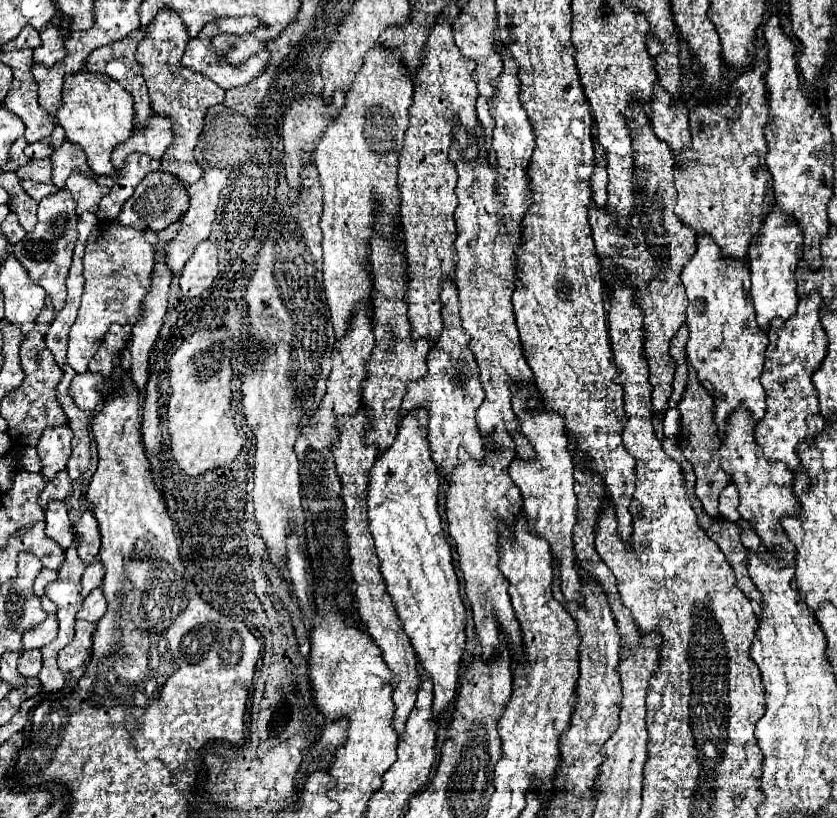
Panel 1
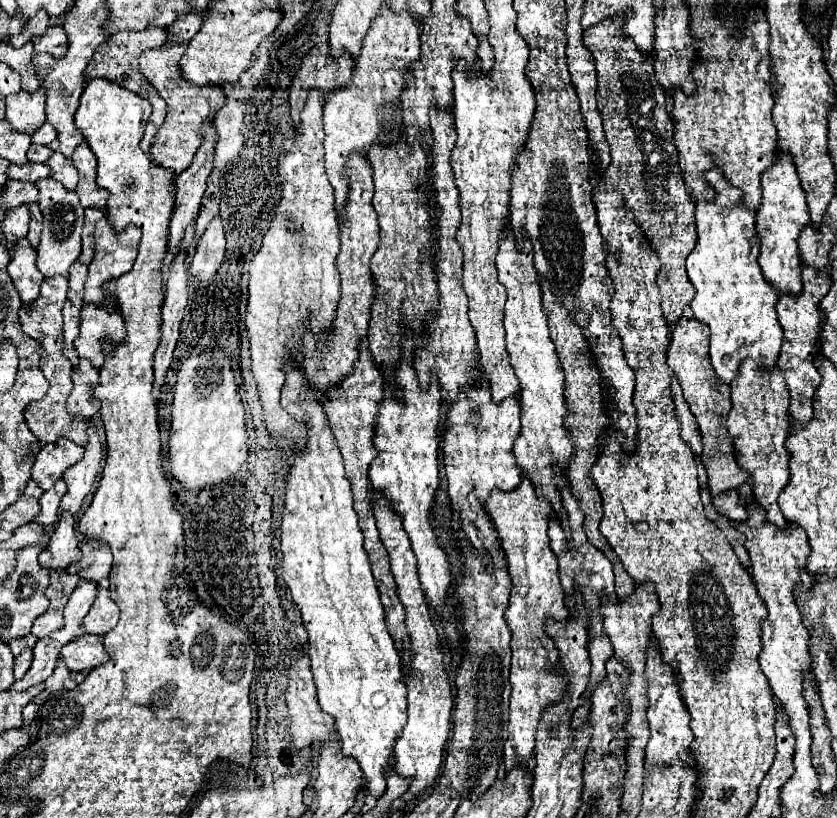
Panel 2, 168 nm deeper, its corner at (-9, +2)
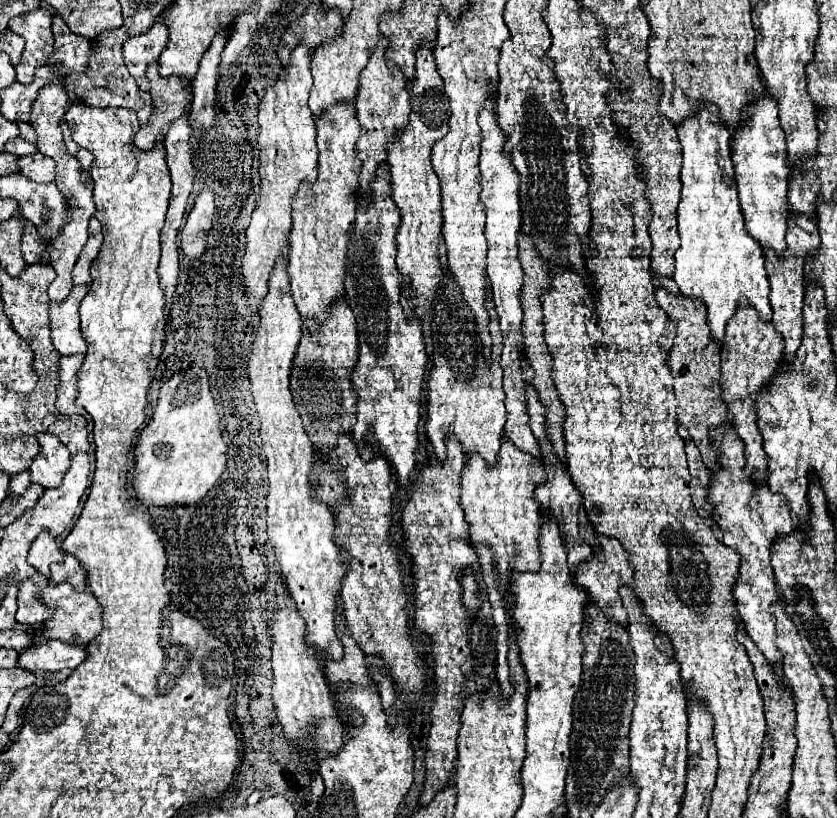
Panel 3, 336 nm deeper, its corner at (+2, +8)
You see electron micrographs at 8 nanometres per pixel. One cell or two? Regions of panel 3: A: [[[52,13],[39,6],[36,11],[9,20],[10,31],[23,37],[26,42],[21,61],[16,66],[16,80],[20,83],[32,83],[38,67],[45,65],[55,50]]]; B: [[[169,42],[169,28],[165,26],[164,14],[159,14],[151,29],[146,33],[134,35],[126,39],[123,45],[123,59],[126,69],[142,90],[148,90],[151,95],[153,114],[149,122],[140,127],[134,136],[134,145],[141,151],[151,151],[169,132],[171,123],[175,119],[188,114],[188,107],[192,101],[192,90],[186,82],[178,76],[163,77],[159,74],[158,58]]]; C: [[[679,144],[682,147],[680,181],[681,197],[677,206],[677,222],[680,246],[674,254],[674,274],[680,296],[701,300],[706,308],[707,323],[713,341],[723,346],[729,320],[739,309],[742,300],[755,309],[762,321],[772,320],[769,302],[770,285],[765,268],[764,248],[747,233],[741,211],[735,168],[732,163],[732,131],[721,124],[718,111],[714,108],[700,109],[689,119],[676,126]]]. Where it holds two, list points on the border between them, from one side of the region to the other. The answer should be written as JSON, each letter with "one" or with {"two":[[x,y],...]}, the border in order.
{"A":"one","B":{"two":[[157,60],[153,60],[146,67],[144,73],[148,89]]},"C":"one"}

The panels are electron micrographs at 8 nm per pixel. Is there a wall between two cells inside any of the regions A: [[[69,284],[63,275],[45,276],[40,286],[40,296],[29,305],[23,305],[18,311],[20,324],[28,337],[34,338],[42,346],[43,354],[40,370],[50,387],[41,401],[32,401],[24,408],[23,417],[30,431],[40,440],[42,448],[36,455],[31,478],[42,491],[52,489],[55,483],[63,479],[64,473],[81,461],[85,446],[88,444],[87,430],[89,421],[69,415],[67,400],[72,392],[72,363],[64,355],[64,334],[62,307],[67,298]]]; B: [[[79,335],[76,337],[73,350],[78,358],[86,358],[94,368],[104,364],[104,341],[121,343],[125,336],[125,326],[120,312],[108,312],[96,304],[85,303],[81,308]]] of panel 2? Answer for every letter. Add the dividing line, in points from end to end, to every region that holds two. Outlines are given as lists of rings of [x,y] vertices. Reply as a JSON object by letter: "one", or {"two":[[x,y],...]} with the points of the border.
{"A":{"two":[[42,446],[46,442],[52,442],[60,436],[66,436],[84,448]]},"B":"one"}

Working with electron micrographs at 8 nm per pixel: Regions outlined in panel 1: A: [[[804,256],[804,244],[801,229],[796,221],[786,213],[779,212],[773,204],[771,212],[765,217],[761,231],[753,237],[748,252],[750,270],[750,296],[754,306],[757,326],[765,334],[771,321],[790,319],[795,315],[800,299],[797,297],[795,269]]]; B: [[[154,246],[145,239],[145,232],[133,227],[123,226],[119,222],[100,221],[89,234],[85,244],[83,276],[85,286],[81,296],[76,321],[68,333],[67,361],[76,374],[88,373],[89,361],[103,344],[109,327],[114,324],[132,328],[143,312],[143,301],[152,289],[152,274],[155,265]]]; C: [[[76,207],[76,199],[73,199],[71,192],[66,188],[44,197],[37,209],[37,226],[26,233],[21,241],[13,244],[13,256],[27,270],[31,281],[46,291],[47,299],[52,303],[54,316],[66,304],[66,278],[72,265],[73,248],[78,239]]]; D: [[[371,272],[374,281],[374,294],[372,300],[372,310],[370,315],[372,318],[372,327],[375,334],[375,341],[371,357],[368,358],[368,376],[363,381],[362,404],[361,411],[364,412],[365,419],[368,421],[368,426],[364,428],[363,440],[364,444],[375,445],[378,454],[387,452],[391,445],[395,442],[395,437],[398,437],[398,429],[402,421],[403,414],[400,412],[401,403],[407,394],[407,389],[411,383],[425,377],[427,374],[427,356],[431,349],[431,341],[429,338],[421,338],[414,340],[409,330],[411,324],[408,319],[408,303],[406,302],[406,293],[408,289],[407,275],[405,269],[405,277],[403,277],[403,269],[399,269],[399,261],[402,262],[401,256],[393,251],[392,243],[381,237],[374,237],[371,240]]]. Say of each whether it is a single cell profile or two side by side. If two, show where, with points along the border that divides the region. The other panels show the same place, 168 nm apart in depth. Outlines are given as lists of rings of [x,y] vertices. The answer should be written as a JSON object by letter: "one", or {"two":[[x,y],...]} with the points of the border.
{"A":"one","B":"one","C":"one","D":"one"}

